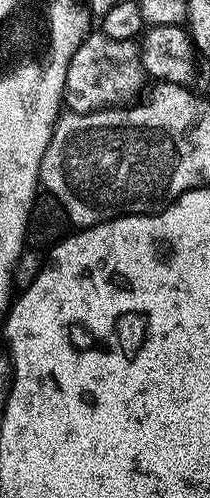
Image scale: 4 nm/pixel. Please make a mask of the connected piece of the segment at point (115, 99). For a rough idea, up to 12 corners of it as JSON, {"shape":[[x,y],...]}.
{"shape":[[91,32],[68,63],[71,113],[125,106],[147,77],[139,46]]}

